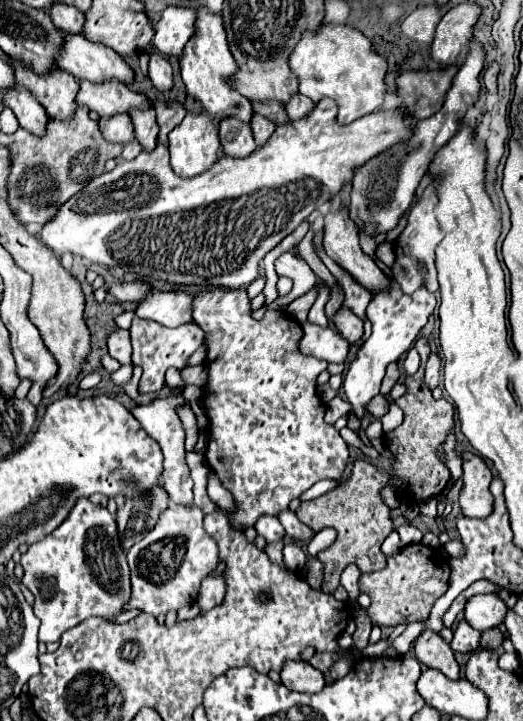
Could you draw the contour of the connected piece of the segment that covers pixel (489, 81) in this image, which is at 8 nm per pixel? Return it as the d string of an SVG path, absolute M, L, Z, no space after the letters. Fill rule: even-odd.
M492 62L484 74L484 86L488 90L488 94L496 94L496 80L498 80L498 72L500 72L500 66L496 62Z

